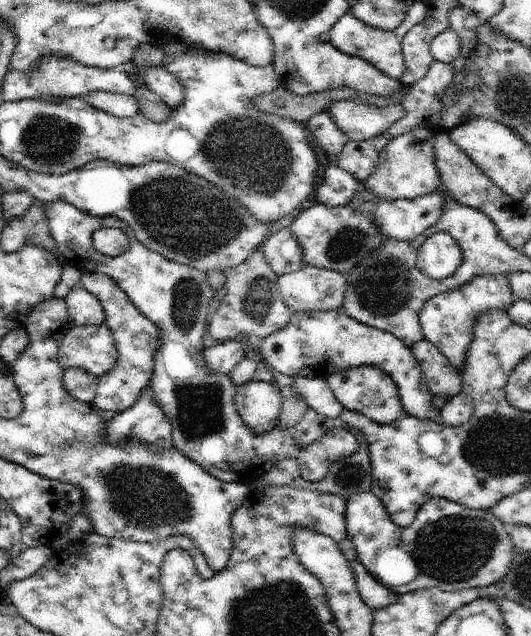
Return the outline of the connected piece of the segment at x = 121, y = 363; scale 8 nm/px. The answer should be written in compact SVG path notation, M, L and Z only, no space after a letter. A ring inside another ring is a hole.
M84 272L80 285L100 301L106 317L104 324L110 329L117 350L117 363L106 376L99 378L92 405L104 411L127 411L134 406L142 389L151 383L155 365L154 355L161 345L159 328L138 312L117 282L110 277L99 272Z

